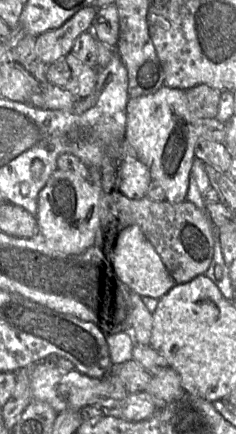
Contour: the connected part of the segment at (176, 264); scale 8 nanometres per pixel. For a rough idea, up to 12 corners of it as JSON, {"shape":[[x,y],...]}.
{"shape":[[99,201],[100,249],[139,226],[177,284],[208,270],[213,226],[192,202]]}

